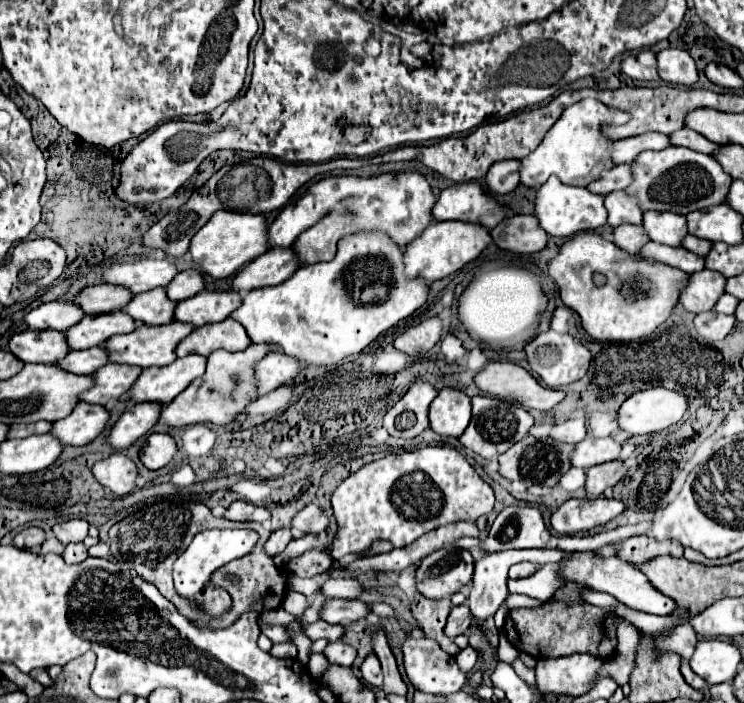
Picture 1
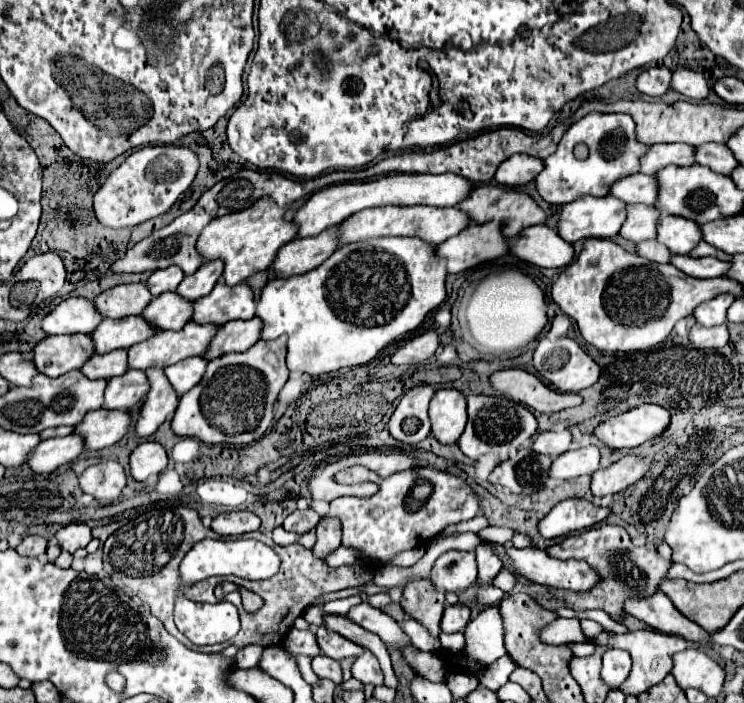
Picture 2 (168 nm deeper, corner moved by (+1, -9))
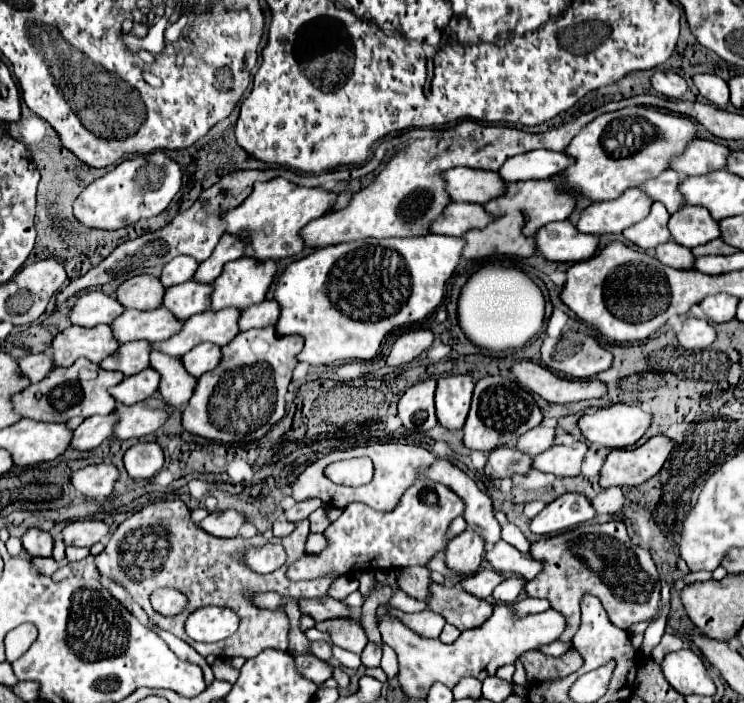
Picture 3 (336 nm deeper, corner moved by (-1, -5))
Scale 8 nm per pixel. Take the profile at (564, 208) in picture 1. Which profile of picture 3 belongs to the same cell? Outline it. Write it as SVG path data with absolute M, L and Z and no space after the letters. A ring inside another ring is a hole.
M626 189L618 199L592 203L582 211L578 221L578 231L582 233L622 233L626 227L642 221L646 213L650 213L654 201L642 193L642 189Z

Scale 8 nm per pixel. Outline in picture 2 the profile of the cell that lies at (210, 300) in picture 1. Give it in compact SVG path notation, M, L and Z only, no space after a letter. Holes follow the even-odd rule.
M222 281L206 295L194 303L194 323L212 323L226 325L236 319L252 319L256 313L254 295L248 285L228 287Z

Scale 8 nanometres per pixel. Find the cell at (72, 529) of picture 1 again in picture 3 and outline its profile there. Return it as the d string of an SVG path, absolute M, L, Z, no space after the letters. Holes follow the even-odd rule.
M84 519L84 521L72 521L64 527L64 541L66 545L76 545L76 547L92 547L98 541L104 541L106 535L110 533L110 527L104 521L94 521L94 519Z

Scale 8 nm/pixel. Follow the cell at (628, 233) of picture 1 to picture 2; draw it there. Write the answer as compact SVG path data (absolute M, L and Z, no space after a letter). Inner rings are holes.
M656 239L636 243L636 253L638 253L640 257L646 257L646 259L658 261L658 263L668 263L668 259L670 259L670 255L672 255L672 253L670 253L664 245L660 245Z

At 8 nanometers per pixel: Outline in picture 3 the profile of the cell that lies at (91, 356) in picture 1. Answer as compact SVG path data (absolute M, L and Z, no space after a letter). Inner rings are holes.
M132 341L132 343L124 343L120 345L120 349L106 357L100 367L108 369L108 371L122 371L124 375L136 375L144 369L150 367L150 343L148 341Z

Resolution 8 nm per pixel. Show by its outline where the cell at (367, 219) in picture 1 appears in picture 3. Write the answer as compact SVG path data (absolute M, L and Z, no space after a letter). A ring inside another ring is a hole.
M450 203L444 209L444 215L432 223L430 231L462 237L470 229L484 229L490 221L494 221L494 217L478 203Z

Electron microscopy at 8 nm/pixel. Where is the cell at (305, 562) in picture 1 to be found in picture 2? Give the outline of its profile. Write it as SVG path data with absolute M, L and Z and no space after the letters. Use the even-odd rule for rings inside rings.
M322 519L316 527L316 537L312 553L320 561L326 561L326 557L340 547L340 523L336 519Z

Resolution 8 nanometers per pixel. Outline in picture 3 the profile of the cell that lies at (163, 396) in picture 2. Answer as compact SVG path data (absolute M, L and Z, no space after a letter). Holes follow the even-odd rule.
M152 351L150 353L150 367L156 369L162 375L160 381L160 395L168 405L174 407L184 407L188 403L188 399L194 393L194 385L196 385L196 377L188 375L180 357L170 357L166 353L158 353Z

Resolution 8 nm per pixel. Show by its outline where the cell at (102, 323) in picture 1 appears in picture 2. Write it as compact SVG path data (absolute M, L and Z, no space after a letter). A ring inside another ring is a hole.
M124 317L124 319L104 319L100 327L90 335L96 353L110 353L114 349L126 349L140 341L152 337L156 329L144 317Z

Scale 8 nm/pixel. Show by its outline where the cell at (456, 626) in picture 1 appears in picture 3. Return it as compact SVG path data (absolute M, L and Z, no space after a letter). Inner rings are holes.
M432 583L426 603L434 613L440 613L450 625L458 627L460 631L482 625L492 613L492 603L460 591L454 585Z

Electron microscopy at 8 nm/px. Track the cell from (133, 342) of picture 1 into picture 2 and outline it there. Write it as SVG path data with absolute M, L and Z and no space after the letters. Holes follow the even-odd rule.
M188 321L180 331L156 331L148 341L136 343L128 349L128 367L142 371L150 367L160 367L160 369L170 367L186 357L202 355L214 335L216 335L216 325L198 325L194 321Z

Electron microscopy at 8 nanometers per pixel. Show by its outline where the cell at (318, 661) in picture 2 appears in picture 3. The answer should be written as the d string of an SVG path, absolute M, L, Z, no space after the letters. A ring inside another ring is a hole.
M300 655L294 659L298 673L302 673L302 677L306 677L308 681L314 681L316 685L324 683L326 679L332 677L332 669L330 663L318 659L318 657L310 657L310 655Z

